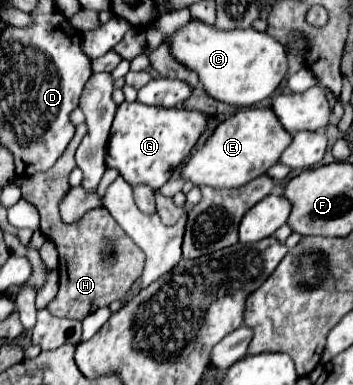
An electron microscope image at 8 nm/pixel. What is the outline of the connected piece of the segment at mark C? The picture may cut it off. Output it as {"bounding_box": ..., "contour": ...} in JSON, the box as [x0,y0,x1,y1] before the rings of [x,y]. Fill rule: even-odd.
{"bounding_box":[164,18,288,106],"contour":[[[192,18],[174,34],[166,36],[164,42],[170,46],[170,54],[176,62],[198,74],[202,88],[212,98],[232,106],[252,106],[272,96],[288,70],[284,46],[254,28],[220,30]]]}

